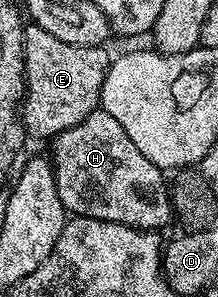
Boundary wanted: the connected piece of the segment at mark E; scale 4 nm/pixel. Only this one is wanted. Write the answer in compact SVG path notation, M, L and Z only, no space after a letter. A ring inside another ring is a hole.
M33 23L27 24L24 29L24 63L26 64L26 96L23 97L20 106L20 120L22 122L23 130L27 134L30 133L34 137L46 137L46 139L53 139L60 131L68 131L68 127L76 127L76 123L80 123L95 109L99 108L102 100L102 88L104 87L104 79L108 75L108 67L110 66L112 57L111 54L106 54L107 50L100 45L93 45L92 47L76 47L76 43L63 43L61 39L56 39L56 35L48 35L48 31L44 31L39 25Z

